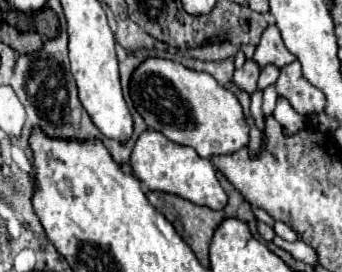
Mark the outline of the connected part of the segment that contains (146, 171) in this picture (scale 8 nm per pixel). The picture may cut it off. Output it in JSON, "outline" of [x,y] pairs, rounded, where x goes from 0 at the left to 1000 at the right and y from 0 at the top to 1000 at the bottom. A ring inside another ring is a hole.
{"outline":[[[427,474],[404,504],[404,518],[386,548],[380,607],[386,607],[392,651],[409,658],[421,695],[509,710],[573,754],[602,754],[614,768],[649,768],[667,739],[649,680],[632,658],[632,621],[614,599],[614,585],[585,577],[561,540],[520,533],[520,526],[485,511],[468,482]]]}

